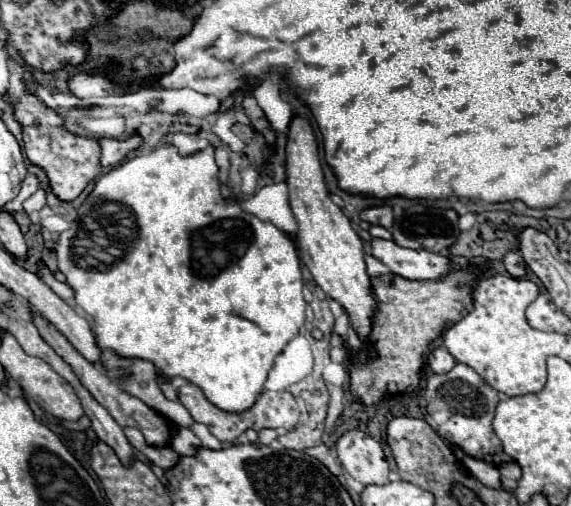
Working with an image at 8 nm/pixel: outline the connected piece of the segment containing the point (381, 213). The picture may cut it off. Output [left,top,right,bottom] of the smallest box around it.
[361,205,393,227]

